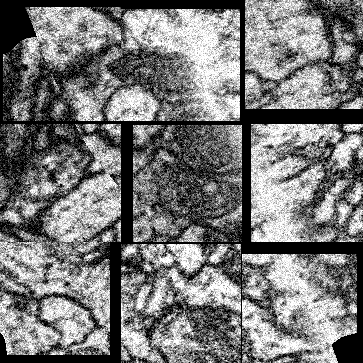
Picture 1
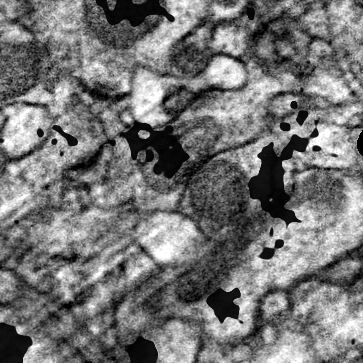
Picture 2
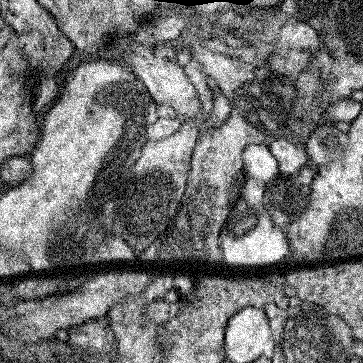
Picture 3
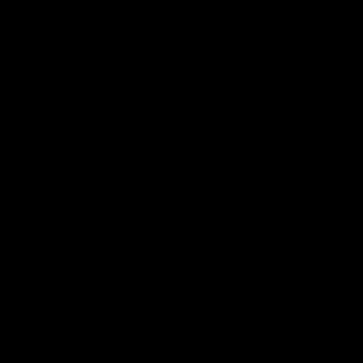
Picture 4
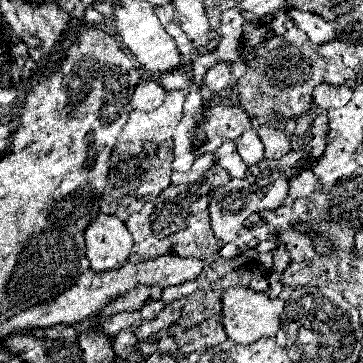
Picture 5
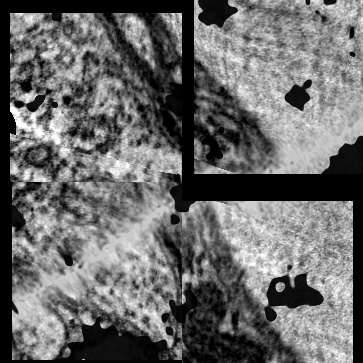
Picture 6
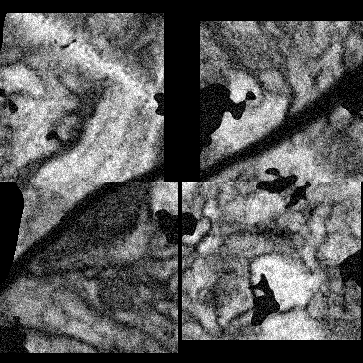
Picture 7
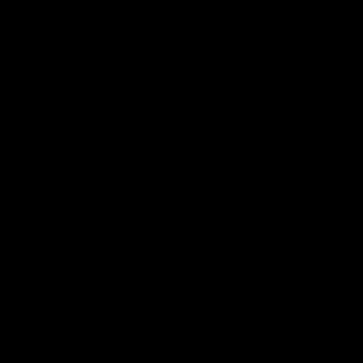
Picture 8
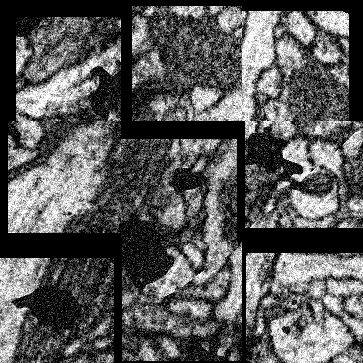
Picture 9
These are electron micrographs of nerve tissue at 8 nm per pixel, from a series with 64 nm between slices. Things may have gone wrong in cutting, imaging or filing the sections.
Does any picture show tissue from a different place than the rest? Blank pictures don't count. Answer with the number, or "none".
6

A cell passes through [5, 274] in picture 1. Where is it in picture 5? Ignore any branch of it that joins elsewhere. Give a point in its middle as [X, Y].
[199, 329]

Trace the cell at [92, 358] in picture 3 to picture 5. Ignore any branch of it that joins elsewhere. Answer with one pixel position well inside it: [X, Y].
[68, 333]

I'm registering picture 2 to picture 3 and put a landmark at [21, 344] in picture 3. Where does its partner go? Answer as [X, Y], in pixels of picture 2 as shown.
[76, 350]

